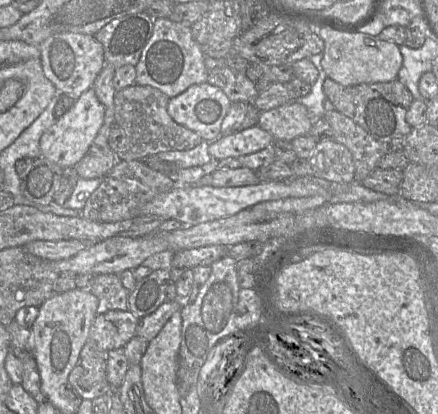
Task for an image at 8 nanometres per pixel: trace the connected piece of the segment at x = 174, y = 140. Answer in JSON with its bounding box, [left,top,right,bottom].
[114,84,201,161]

